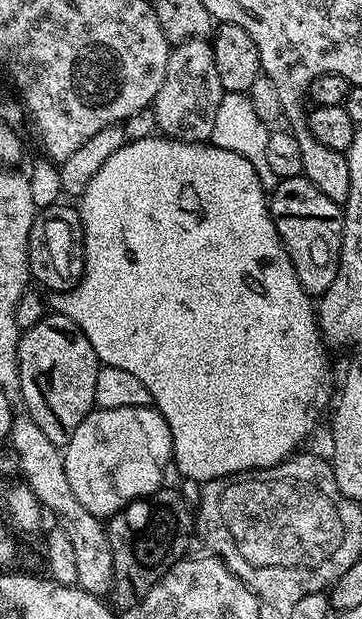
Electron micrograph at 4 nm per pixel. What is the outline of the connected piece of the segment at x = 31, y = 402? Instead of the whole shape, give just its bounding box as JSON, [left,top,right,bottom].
[19,312,101,448]

